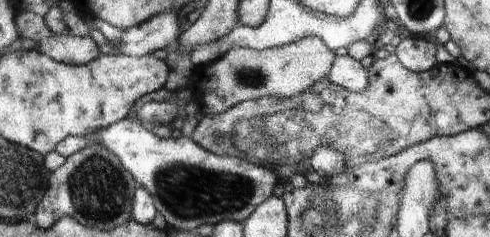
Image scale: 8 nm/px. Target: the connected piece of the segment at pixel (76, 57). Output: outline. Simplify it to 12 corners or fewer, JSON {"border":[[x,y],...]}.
{"border":[[50,35],[36,49],[65,64],[100,55],[90,37]]}

